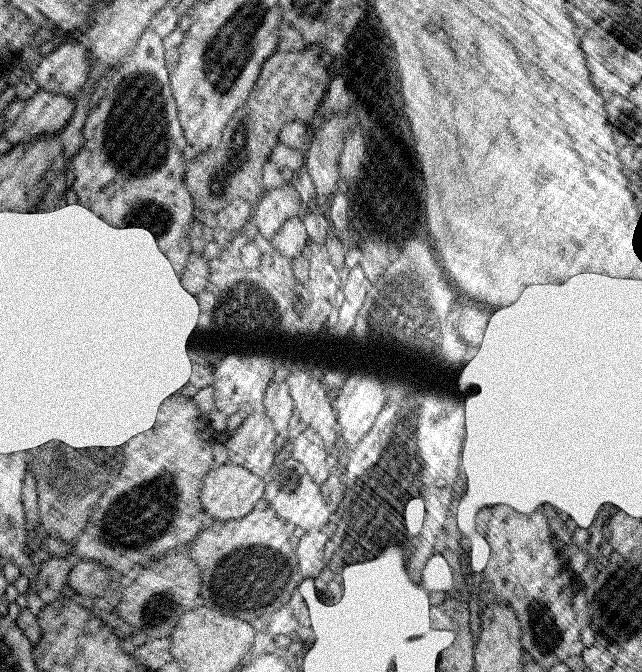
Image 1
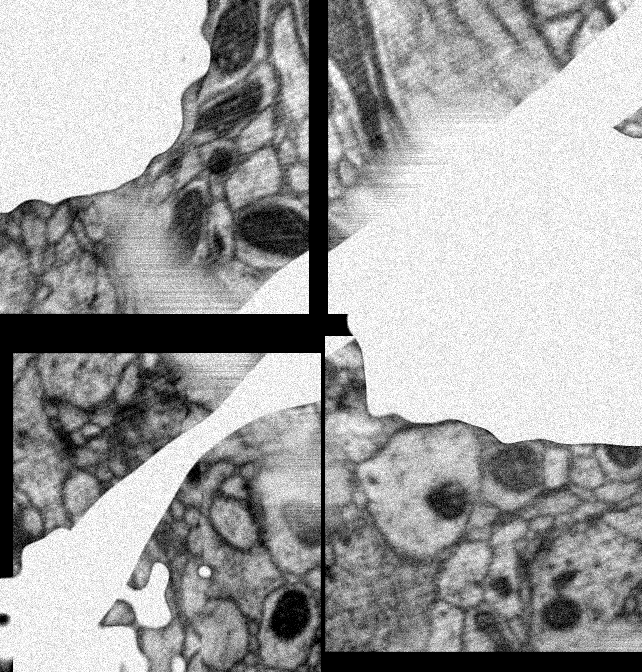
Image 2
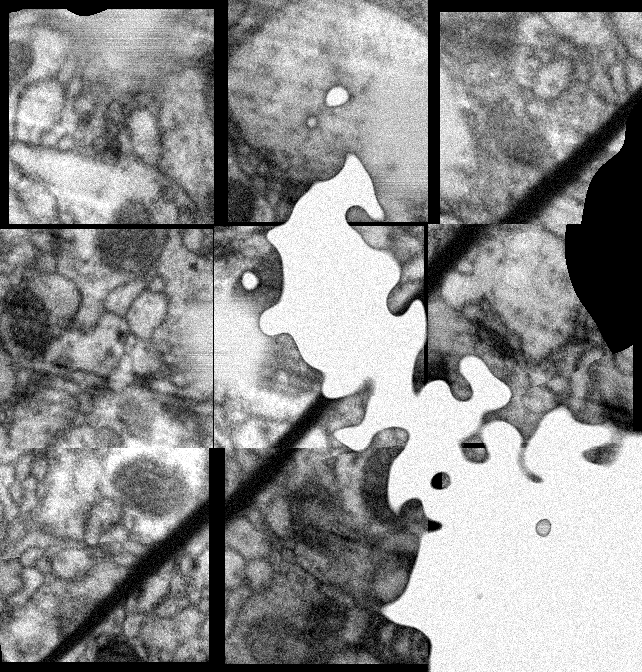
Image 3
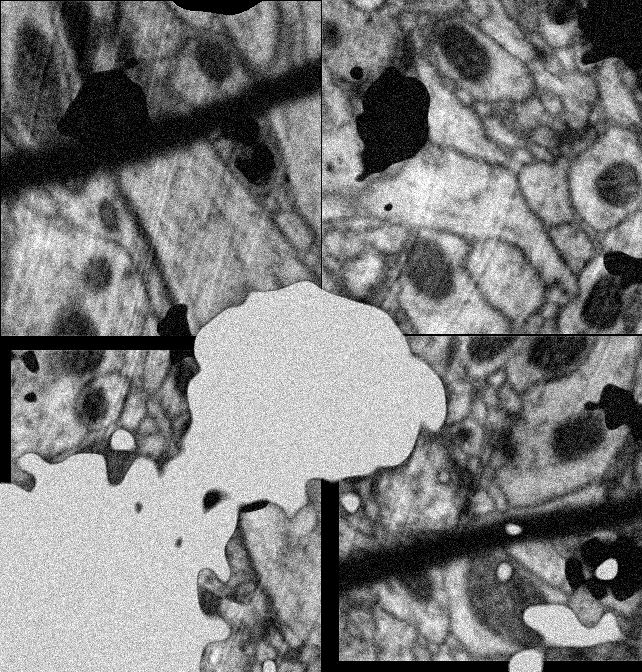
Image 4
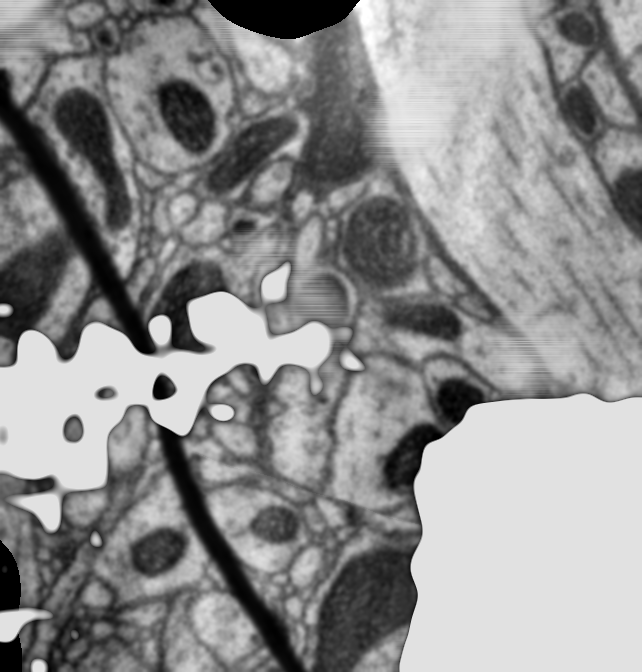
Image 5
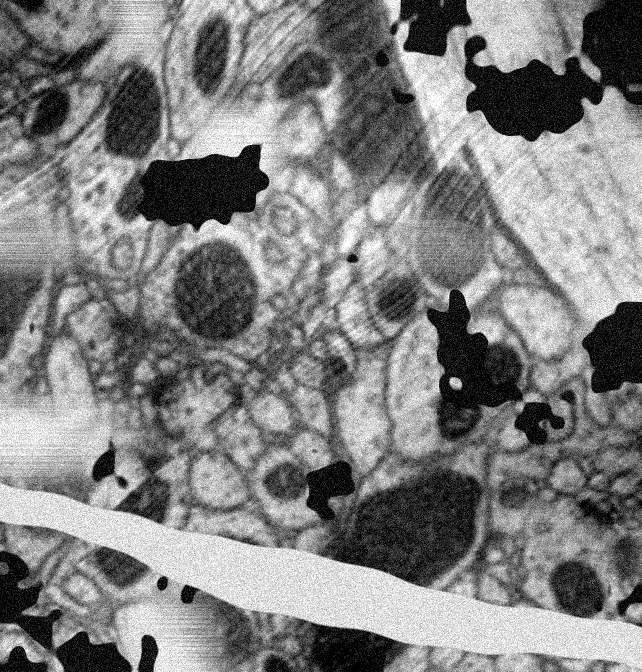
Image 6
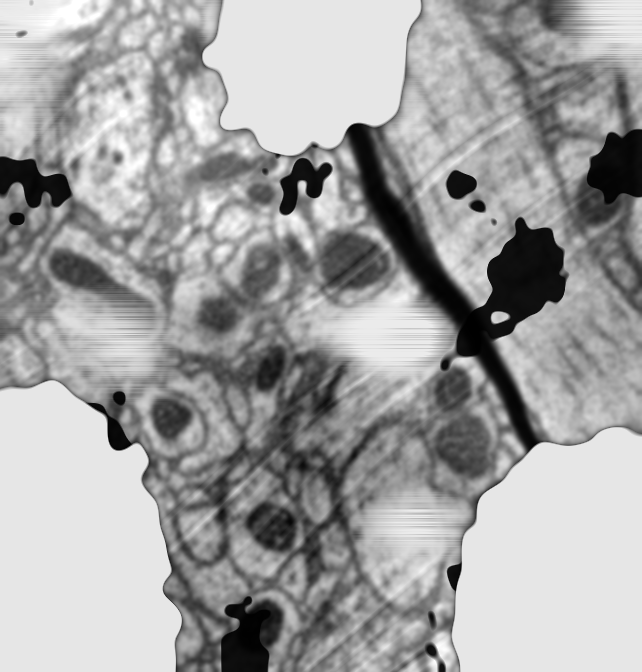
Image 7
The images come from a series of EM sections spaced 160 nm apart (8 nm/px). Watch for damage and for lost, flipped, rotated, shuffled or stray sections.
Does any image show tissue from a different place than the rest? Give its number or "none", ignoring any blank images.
3

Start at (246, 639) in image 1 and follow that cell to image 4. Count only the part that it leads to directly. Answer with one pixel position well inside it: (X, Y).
(509, 284)

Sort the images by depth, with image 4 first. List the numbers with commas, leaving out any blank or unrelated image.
4, 7, 2, 5, 6, 1

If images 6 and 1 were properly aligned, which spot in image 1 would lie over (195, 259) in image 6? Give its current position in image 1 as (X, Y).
(233, 297)

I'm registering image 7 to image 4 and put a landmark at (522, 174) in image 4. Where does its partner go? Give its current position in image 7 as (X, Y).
(170, 519)

